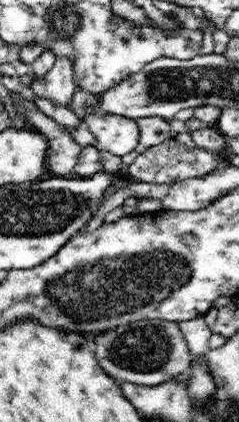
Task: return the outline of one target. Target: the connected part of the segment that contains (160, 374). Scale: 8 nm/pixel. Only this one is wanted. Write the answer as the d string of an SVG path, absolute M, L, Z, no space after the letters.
M160 319L134 321L98 333L97 359L101 367L117 383L129 382L140 386L156 386L172 380L179 373L187 373L195 355L190 351L177 322Z

